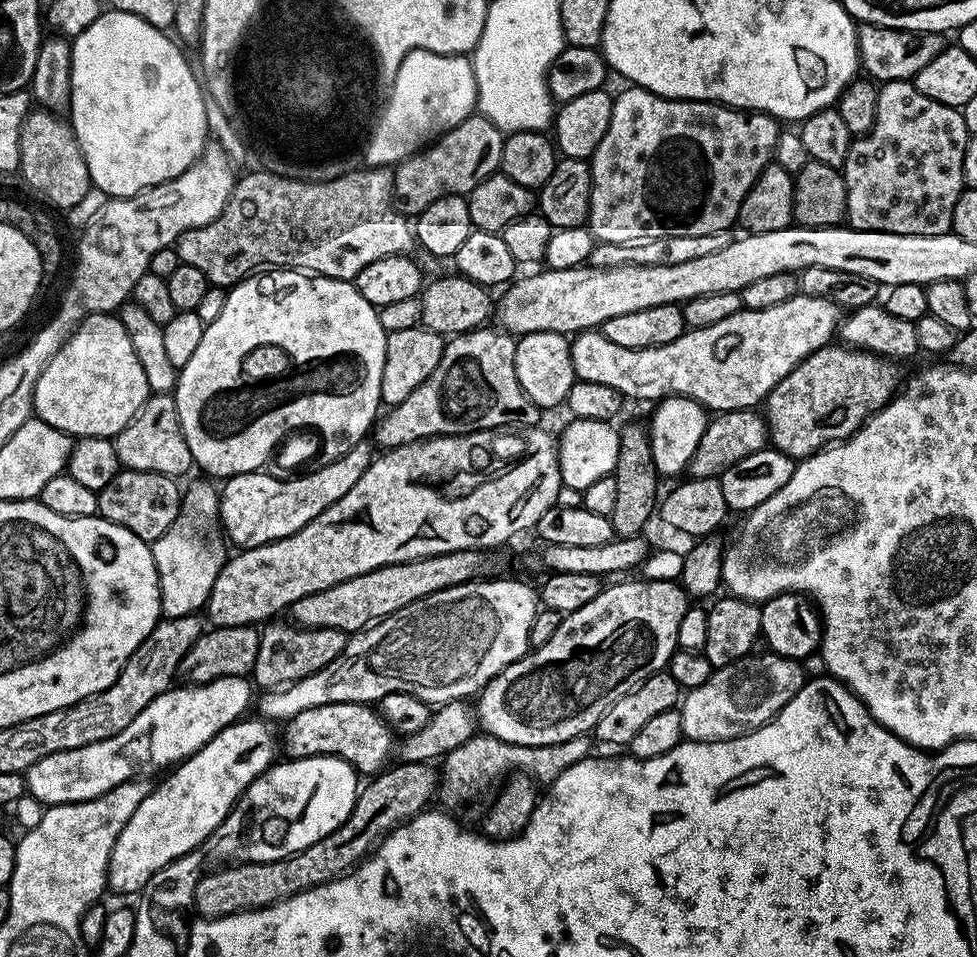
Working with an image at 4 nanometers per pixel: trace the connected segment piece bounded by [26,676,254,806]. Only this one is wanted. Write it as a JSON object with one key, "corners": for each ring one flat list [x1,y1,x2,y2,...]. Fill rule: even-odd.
{"corners":[[242,676,168,688,158,694,158,698,154,698,154,702,150,702,150,706,146,706,126,730,90,746,78,746,74,750,62,750,38,758,26,773,27,795,33,796,40,806,77,804,98,798,127,780,151,777,151,772,159,768,171,769,206,746,206,742,223,728,241,719,253,700,253,685]]}

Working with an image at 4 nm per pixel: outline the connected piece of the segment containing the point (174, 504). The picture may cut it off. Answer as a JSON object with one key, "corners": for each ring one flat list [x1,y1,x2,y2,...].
{"corners":[[122,470,102,491,96,493,96,497,96,511,103,520,114,522,130,530,130,534,151,542,162,538,162,534,170,530,174,518,178,518,182,488,173,477,166,474,154,474,146,470]]}

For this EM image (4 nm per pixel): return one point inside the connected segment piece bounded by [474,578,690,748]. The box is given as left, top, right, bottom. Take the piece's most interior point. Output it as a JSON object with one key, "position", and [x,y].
{"position":[601,653]}

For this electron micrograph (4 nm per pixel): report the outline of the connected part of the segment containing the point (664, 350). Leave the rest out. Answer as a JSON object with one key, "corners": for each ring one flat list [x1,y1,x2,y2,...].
{"corners":[[797,294,782,306,770,306,770,310,741,310,713,325,704,328,689,327,674,342,653,348,627,348,618,346,606,338,603,330,577,332,571,337,572,361,577,380,598,382,602,386,614,386,621,396,632,400,659,402,669,396,685,396,701,408,713,413,733,412,743,408,755,409,767,401,768,395,794,370,796,365,819,348,833,343,842,323,842,309,826,298,814,298]]}

